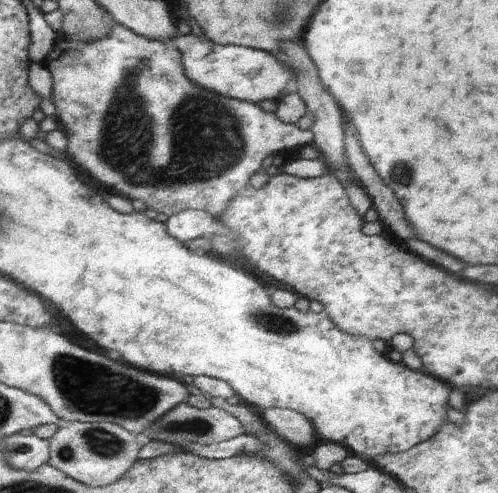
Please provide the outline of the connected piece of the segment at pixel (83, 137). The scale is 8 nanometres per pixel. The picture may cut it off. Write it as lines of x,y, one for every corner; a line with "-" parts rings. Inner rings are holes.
113,23
112,25
111,32
101,40
81,42
81,40
75,40
71,36
60,37
53,46
51,53
43,61
45,68
51,72
53,82
52,102
56,109
55,120
61,125
69,140
68,151
65,154
67,156
66,160
68,162
72,161
87,174
90,174
93,180
99,182
101,186
105,186
107,192
121,194
121,196
131,201
139,200
147,208
153,209
157,213
167,214
169,217
185,209
197,209
208,212
213,218
218,218
227,206
227,201
231,200
231,197
236,192
241,191
245,185
249,184
249,178
256,172
263,170
268,161
278,152
288,148
295,148
295,146
312,145
314,142
314,136
310,129
301,130
293,123
283,122
277,118
276,113
264,111
257,103
234,99
192,83
192,80
185,76
181,53
169,42
147,40
147,38
137,36
135,32
131,32
131,30
118,23
-
123,106
127,106
127,110
149,110
149,112
127,112
127,118
123,118
123,122
127,122
127,126
121,126
119,124
119,112
125,110

